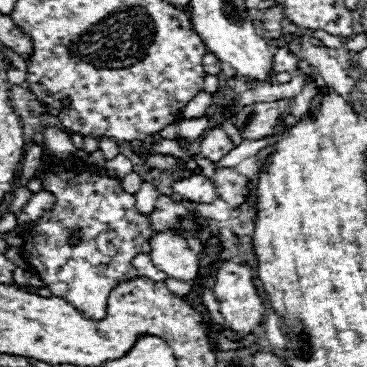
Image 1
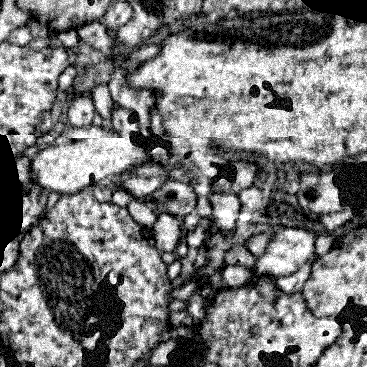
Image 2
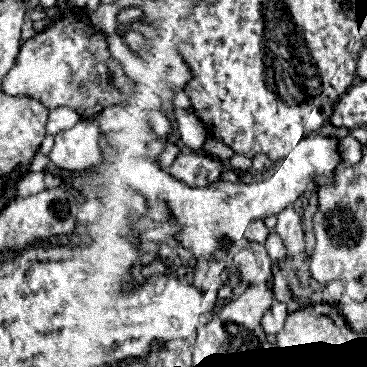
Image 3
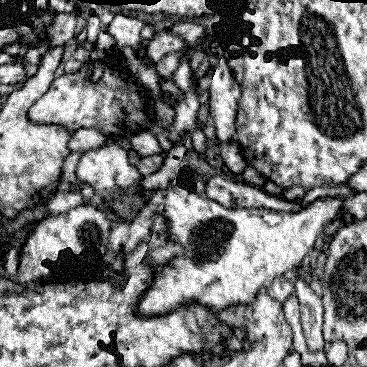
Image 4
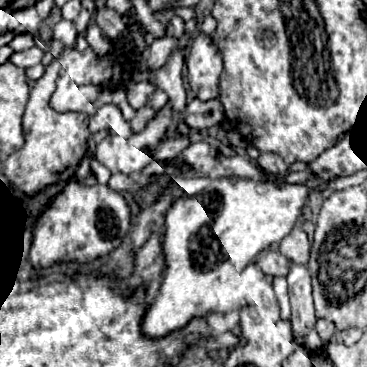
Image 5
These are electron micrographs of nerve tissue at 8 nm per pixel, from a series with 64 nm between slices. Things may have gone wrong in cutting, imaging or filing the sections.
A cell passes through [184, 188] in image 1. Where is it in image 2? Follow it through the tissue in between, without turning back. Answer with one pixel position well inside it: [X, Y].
[225, 204]

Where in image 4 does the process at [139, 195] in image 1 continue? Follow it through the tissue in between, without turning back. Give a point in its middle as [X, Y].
[145, 144]

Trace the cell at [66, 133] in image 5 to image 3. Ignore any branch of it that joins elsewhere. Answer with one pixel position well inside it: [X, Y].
[10, 129]

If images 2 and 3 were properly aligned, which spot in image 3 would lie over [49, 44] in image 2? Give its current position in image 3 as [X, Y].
[332, 284]

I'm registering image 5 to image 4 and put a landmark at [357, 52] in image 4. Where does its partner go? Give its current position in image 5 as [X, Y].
[338, 27]

